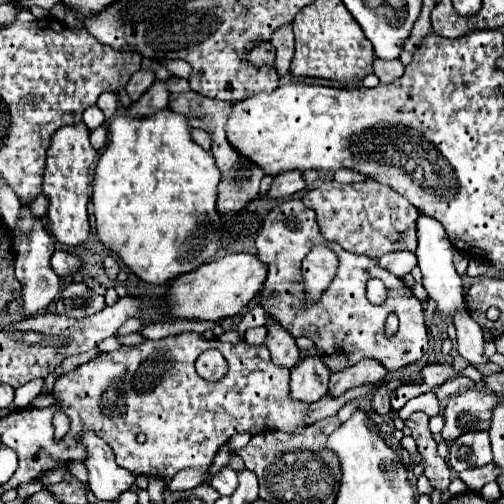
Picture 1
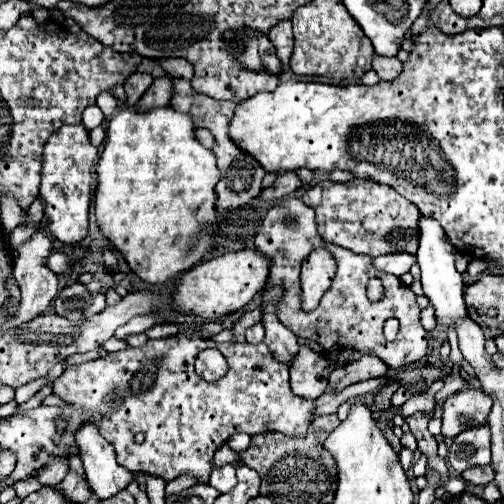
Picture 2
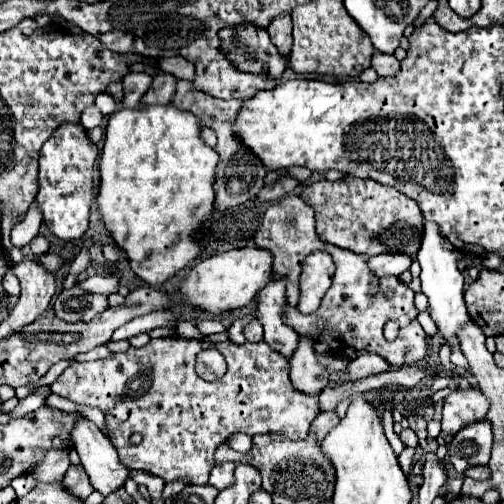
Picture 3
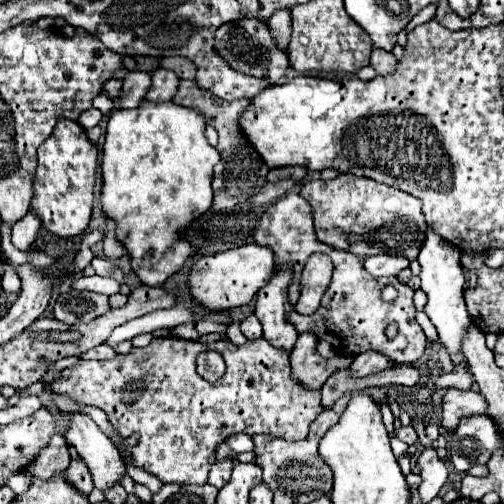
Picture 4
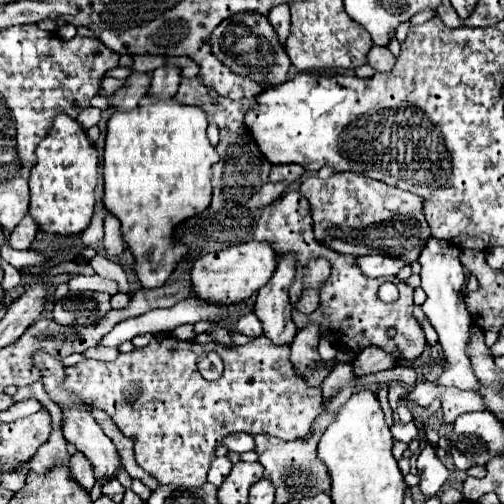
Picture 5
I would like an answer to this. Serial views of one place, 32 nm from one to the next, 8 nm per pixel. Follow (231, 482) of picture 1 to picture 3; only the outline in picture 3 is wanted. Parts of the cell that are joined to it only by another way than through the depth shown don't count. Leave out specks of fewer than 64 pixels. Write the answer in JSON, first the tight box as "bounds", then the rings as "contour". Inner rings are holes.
{"bounds":[210,462,234,490],"contour":[[[234,462],[216,464],[210,472],[210,484],[218,490],[228,488],[228,484],[232,484],[232,472],[234,472]]]}

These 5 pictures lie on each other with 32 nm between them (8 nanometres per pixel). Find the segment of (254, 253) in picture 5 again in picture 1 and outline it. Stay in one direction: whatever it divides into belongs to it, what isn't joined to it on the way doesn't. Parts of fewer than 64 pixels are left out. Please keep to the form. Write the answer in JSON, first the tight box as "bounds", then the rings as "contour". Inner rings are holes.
{"bounds":[166,254,268,320],"contour":[[[226,254],[176,278],[166,294],[168,312],[172,316],[196,320],[220,320],[226,316],[234,316],[262,290],[266,274],[268,266],[256,254]]]}

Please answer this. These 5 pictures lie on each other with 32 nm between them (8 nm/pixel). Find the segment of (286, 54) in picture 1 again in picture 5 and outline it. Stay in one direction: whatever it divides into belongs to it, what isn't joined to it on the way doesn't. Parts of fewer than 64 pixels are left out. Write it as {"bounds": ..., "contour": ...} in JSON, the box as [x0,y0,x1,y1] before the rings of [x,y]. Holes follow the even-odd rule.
{"bounds":[268,4,290,42],"contour":[[[278,4],[272,6],[268,12],[268,20],[272,20],[272,26],[276,28],[276,34],[280,36],[280,42],[286,42],[288,30],[290,30],[290,12],[288,12],[288,4]]]}

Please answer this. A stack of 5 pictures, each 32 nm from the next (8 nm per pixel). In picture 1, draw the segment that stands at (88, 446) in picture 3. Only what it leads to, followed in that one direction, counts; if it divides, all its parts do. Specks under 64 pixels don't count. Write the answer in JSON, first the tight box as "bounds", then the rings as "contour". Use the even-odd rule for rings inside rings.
{"bounds":[80,432,136,500],"contour":[[[84,432],[80,442],[86,448],[84,466],[88,468],[88,488],[98,500],[116,500],[134,484],[136,476],[116,464],[112,448],[96,432]]]}

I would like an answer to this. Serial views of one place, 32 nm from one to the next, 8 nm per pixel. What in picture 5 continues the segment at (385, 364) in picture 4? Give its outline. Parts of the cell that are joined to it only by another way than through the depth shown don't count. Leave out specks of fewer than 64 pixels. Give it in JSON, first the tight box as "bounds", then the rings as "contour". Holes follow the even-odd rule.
{"bounds":[352,346,400,376],"contour":[[[368,346],[364,348],[358,358],[352,362],[354,374],[356,376],[366,376],[366,374],[376,374],[380,370],[390,370],[400,364],[400,358],[396,352],[386,352],[380,346]]]}

